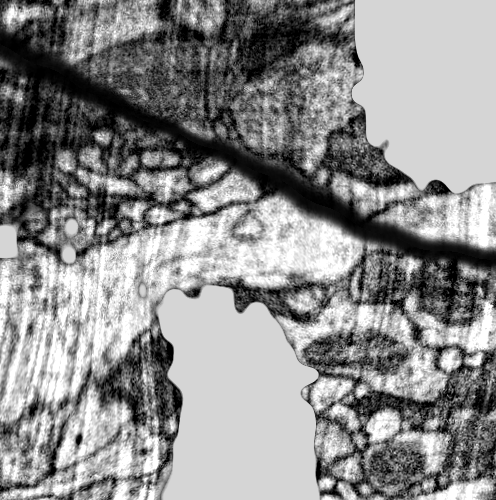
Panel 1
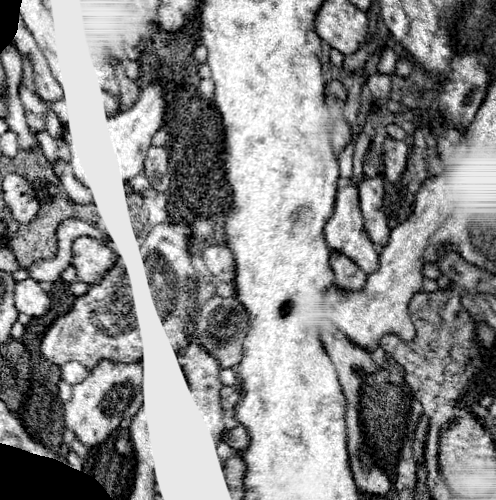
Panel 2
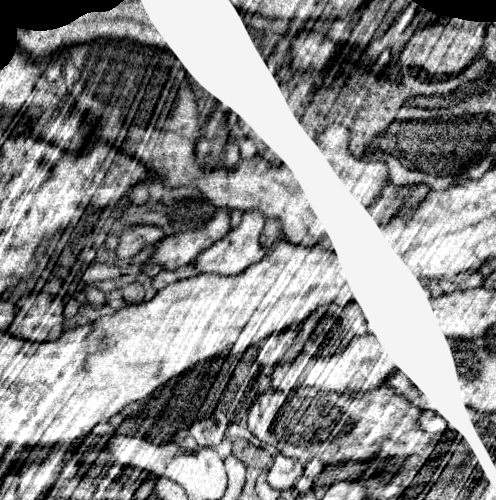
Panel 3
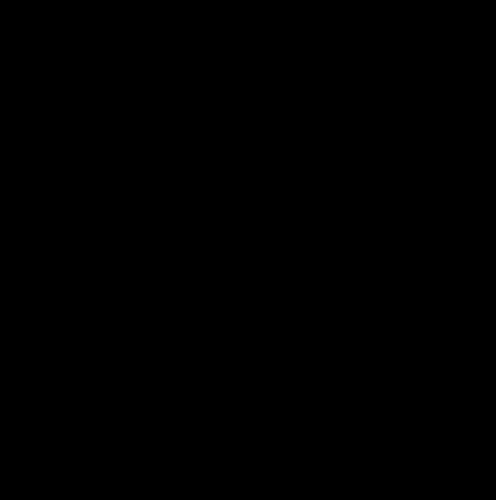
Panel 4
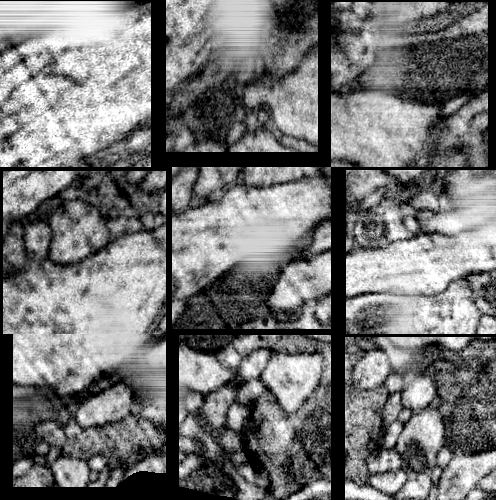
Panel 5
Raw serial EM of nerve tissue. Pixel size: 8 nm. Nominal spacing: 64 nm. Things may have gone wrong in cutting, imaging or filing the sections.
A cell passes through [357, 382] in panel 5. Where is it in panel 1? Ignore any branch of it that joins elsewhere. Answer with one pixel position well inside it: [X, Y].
[327, 390]

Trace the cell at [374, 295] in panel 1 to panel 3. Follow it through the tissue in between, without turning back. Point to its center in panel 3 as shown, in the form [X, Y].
[327, 331]

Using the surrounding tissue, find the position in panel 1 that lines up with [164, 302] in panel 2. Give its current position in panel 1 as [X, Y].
[361, 339]

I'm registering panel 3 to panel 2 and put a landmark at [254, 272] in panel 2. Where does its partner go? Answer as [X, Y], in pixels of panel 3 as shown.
[282, 318]

